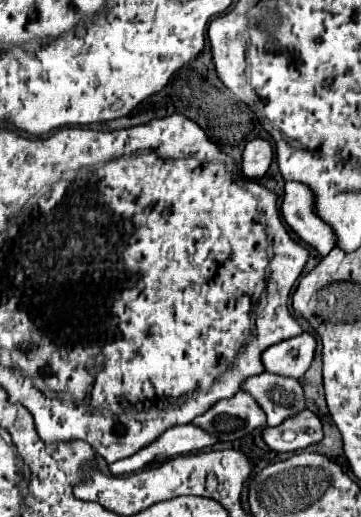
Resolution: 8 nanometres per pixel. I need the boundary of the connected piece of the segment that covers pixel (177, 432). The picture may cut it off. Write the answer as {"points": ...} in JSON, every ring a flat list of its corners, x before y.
{"points":[[195,424,173,426,173,430,167,430,161,438,157,438,157,442,153,442,153,446,147,446,145,450,141,450,141,454,133,454,133,458,125,458,121,462,109,464,109,470,113,476,133,474,151,464,161,464,173,456,199,452,217,442,219,440,213,434,205,432,203,428,199,428]]}

